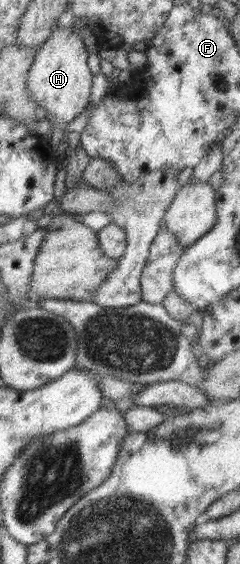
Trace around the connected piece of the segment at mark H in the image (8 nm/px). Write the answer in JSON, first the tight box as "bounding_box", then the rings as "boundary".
{"bounding_box":[28,26,92,125],"boundary":[[[71,26],[57,28],[36,51],[34,62],[28,75],[28,90],[36,105],[41,105],[47,113],[39,117],[52,124],[66,125],[85,111],[90,103],[92,86],[91,70],[87,66],[87,48],[82,37]]]}

